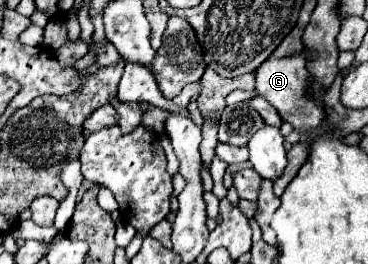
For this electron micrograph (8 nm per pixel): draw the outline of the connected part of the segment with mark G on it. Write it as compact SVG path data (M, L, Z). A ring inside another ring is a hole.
M300 55L270 57L256 71L256 91L258 91L258 95L262 95L278 111L282 121L288 121L296 131L306 131L310 127L318 127L322 117L324 117L322 107L306 97L306 79L308 79L306 59L300 57Z

